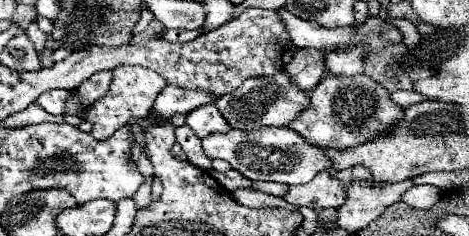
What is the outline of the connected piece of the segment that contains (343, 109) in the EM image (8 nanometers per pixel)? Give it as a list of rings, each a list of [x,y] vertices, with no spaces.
[[[327,74],[311,90],[311,102],[313,106],[309,106],[309,110],[305,110],[305,114],[301,114],[297,122],[291,122],[291,128],[301,132],[309,144],[333,150],[347,150],[351,146],[367,142],[369,138],[377,138],[379,134],[385,136],[389,134],[391,126],[397,124],[405,114],[405,108],[391,100],[391,92],[373,78],[369,78],[367,74],[357,76]]]

